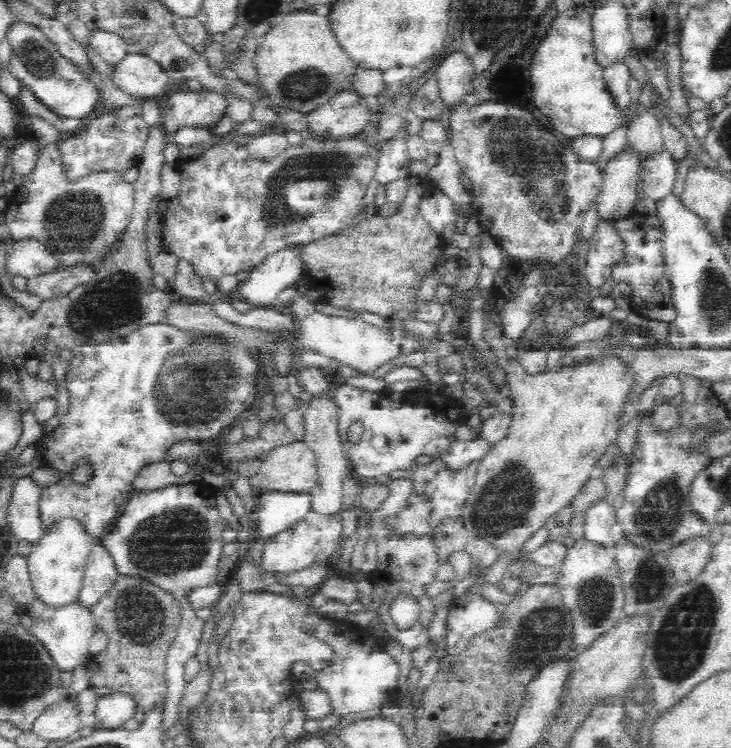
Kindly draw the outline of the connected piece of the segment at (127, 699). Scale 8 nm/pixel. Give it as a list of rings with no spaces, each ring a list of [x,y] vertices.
[[[111,691],[110,694],[99,697],[96,702],[96,722],[104,729],[116,729],[133,718],[137,710],[136,701],[132,696],[122,692]]]

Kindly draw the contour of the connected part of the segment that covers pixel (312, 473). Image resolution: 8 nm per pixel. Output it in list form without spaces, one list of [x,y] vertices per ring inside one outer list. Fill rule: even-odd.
[[[303,440],[292,441],[274,448],[262,458],[256,476],[260,478],[257,493],[270,491],[300,495],[316,487],[317,461]]]

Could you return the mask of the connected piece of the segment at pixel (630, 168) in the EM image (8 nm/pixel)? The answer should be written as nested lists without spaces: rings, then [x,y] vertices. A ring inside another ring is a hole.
[[[622,149],[604,168],[603,182],[597,196],[599,222],[614,224],[636,211],[640,199],[642,157],[632,149]]]

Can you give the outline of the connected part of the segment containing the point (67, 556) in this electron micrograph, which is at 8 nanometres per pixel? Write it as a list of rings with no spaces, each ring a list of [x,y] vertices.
[[[60,520],[52,524],[48,534],[31,547],[28,561],[30,584],[37,600],[48,608],[62,608],[77,602],[83,585],[88,555],[96,540],[87,536],[82,524],[74,520]]]

